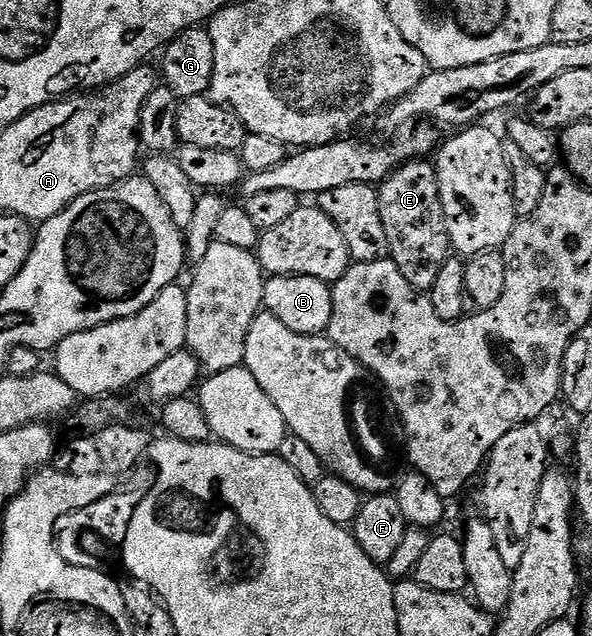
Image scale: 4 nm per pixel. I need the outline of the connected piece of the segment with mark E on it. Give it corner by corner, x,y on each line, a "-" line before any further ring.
427,160
404,162
383,182
378,183
379,207
381,208
381,224
385,224
385,236
389,236
391,261
401,268
401,276
413,284
413,288
429,292
441,268
445,268
447,259
452,257
453,247
449,240
449,228
445,220
445,208
441,204
441,192
437,184
437,172
434,165

